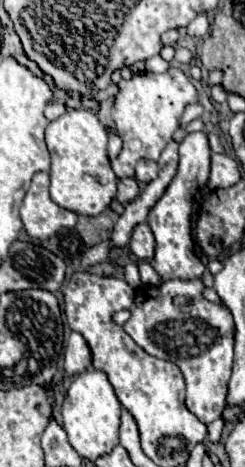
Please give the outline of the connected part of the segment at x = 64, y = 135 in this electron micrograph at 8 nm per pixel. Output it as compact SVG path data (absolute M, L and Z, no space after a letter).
M70 108L46 128L46 146L52 156L50 168L50 196L52 200L76 214L102 214L117 193L116 174L108 160L108 136L96 112L84 108Z

